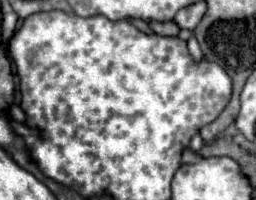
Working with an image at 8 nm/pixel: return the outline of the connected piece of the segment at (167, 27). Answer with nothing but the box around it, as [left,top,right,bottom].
[148,20,180,36]

